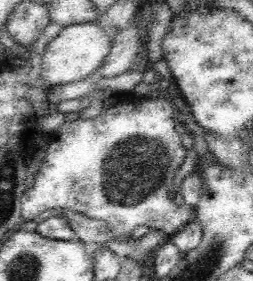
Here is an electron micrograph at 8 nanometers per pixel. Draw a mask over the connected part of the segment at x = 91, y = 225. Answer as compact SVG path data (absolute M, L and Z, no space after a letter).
M70 209L59 211L64 214L58 215L65 218L67 224L73 229L75 239L84 244L84 249L90 255L101 246L101 242L107 242L113 238L105 221L99 221L97 218L91 218Z

